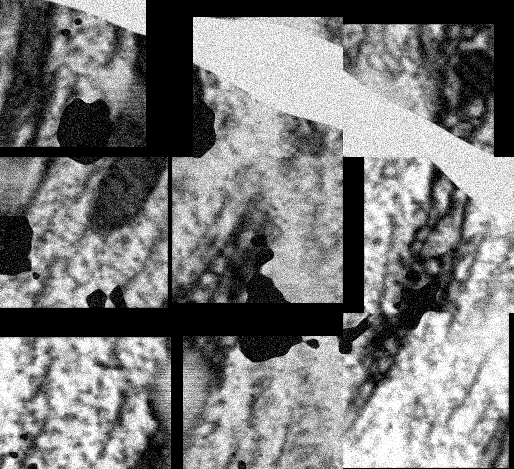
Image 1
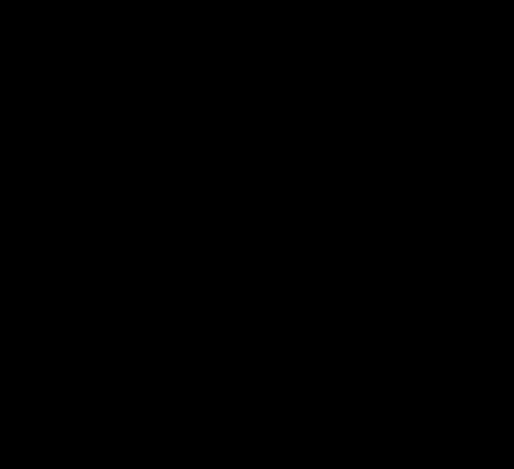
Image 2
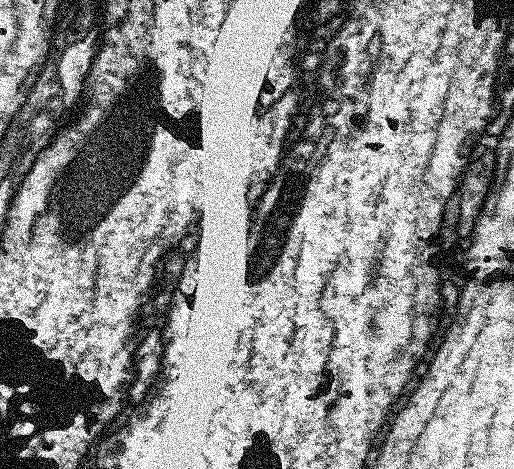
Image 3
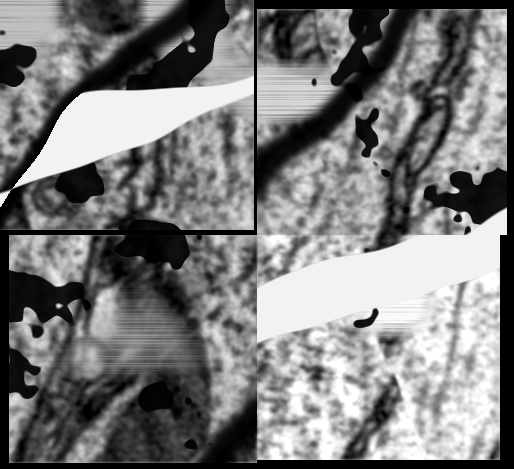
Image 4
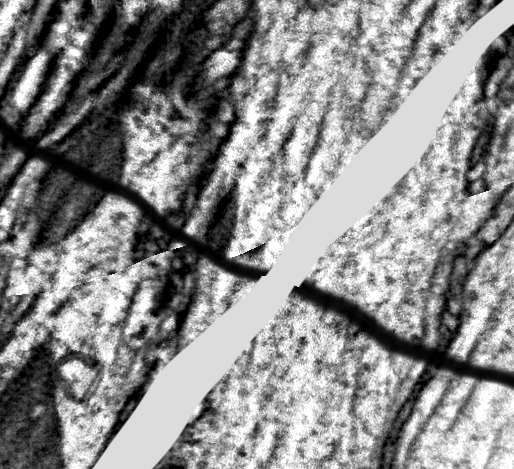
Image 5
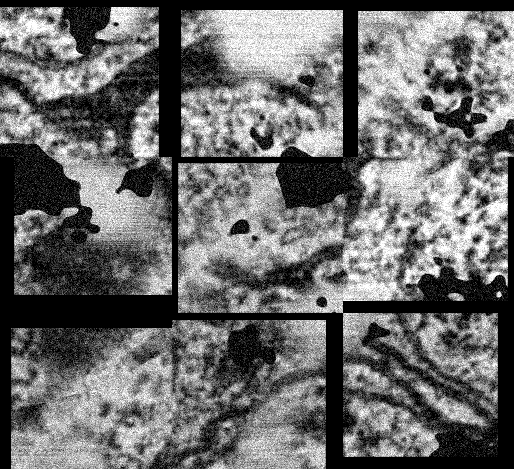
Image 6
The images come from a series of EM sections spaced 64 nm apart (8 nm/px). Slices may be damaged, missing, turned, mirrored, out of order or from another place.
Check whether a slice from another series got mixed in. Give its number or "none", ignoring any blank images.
6

